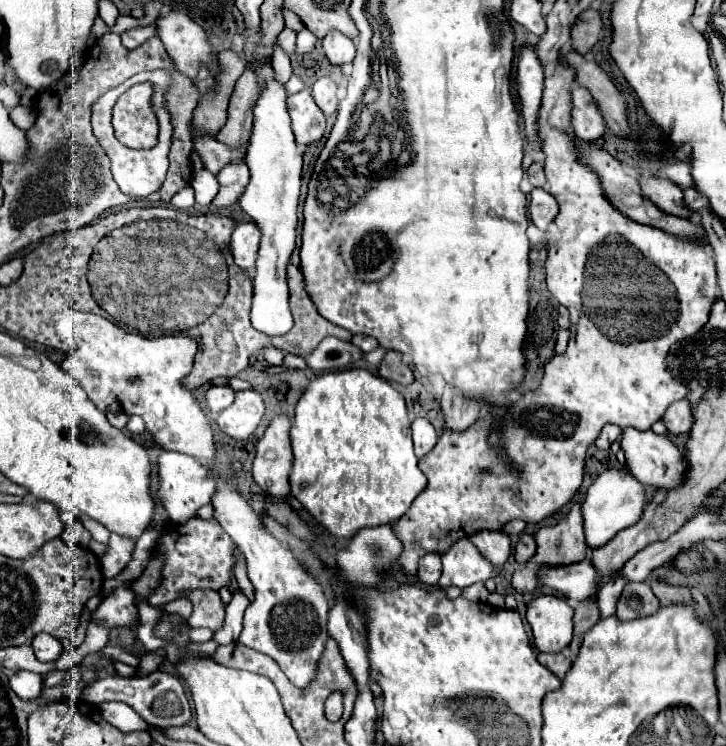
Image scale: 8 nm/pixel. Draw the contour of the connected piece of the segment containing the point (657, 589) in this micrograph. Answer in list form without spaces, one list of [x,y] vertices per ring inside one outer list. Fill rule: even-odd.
[[[651,582],[651,588],[655,592],[655,596],[659,598],[659,602],[663,606],[671,606],[671,604],[679,604],[685,606],[687,600],[695,600],[695,594],[689,588],[675,588],[675,586],[667,586],[661,582]]]

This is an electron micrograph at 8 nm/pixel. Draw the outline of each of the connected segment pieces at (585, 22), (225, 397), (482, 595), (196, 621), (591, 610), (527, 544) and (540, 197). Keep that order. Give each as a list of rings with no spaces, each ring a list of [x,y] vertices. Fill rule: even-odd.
[[[593,8],[585,10],[575,20],[575,26],[571,26],[571,46],[573,46],[573,50],[579,52],[579,54],[589,52],[599,40],[601,26],[603,26],[603,22],[601,22],[599,12],[593,10]]]
[[[209,386],[207,390],[203,390],[201,402],[209,406],[211,412],[221,412],[233,402],[233,390],[229,386]]]
[[[473,584],[469,588],[463,588],[461,596],[467,598],[467,600],[471,600],[471,602],[487,602],[489,592],[487,592],[487,588],[483,584]]]
[[[195,590],[189,594],[189,600],[193,602],[193,614],[189,616],[189,622],[193,628],[207,626],[211,630],[219,630],[219,626],[223,626],[225,604],[219,592]]]
[[[587,598],[583,602],[579,602],[579,606],[575,608],[575,632],[573,632],[573,642],[569,644],[571,650],[577,654],[581,640],[585,636],[587,630],[591,630],[599,620],[599,610],[597,610],[597,602],[595,598]]]
[[[521,534],[521,538],[519,538],[519,542],[515,544],[515,558],[517,558],[517,562],[519,564],[525,564],[533,554],[535,554],[535,550],[537,550],[537,542],[535,542],[535,538],[531,536],[531,534]]]
[[[533,188],[531,190],[531,220],[539,230],[545,230],[549,226],[549,222],[557,216],[559,208],[557,208],[557,200],[545,190],[545,188]]]

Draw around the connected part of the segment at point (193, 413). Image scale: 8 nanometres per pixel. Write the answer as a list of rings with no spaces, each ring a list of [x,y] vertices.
[[[81,314],[81,322],[75,326],[73,334],[77,348],[65,358],[63,370],[73,374],[99,410],[139,414],[159,446],[189,454],[205,468],[211,468],[215,456],[211,426],[201,404],[189,390],[181,388],[181,378],[191,372],[193,356],[197,352],[197,342],[191,336],[143,338],[125,332],[97,314]]]

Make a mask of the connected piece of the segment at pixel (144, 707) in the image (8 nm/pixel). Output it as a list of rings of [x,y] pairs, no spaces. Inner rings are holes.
[[[151,672],[145,678],[121,678],[121,676],[107,676],[99,678],[93,684],[83,688],[83,698],[91,704],[101,704],[107,700],[119,700],[129,704],[147,724],[159,726],[159,728],[171,728],[171,726],[187,726],[193,720],[191,706],[185,698],[185,690],[177,676],[167,672]]]

